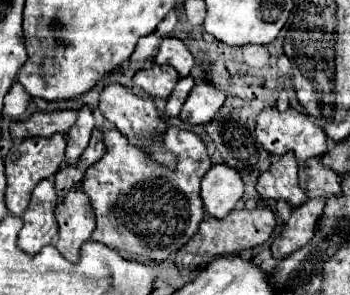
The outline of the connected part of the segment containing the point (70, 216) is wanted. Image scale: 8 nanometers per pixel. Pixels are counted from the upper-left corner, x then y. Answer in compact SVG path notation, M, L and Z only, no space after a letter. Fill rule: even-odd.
M73 186L67 196L59 200L55 208L55 218L59 224L59 238L55 246L69 262L75 262L81 244L89 240L95 228L91 200L81 186Z

